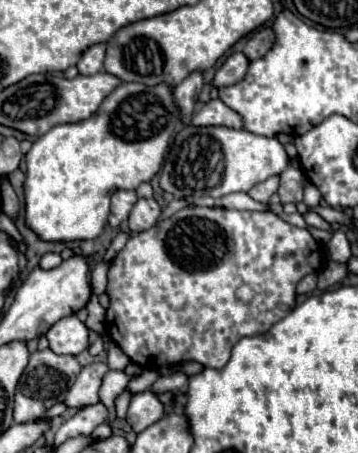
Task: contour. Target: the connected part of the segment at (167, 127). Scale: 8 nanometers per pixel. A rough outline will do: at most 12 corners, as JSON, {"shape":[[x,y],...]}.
{"shape":[[120,84],[24,156],[24,220],[96,238],[160,170],[170,86]]}

